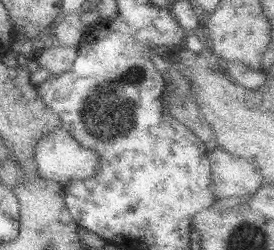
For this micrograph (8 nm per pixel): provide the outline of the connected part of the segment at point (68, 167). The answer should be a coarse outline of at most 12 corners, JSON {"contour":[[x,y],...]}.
{"contour":[[62,127],[33,151],[40,177],[62,185],[90,178],[100,164]]}

